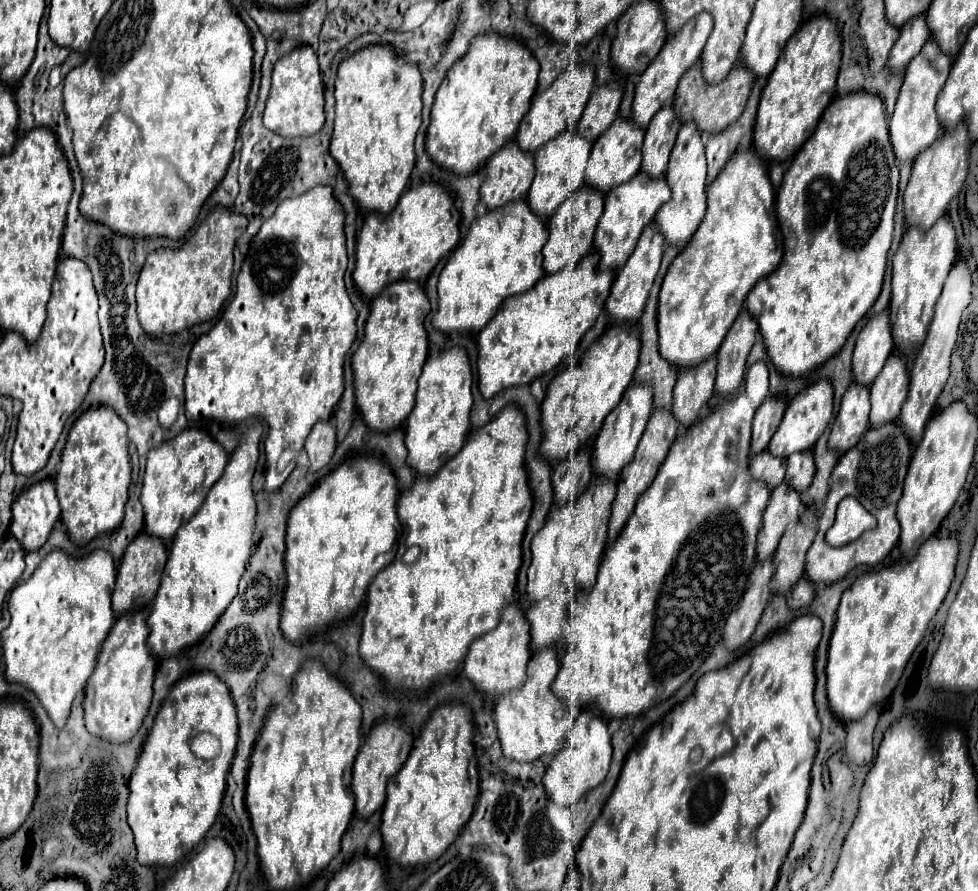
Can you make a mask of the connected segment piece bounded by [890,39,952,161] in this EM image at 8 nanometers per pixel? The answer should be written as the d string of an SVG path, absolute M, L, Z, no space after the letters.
M932 39L926 41L922 51L906 67L904 85L900 89L894 115L890 119L890 141L894 147L894 155L898 159L914 161L920 151L924 151L928 145L936 141L940 131L940 121L936 115L936 97L942 91L950 69L952 69L952 57L942 53L938 43Z

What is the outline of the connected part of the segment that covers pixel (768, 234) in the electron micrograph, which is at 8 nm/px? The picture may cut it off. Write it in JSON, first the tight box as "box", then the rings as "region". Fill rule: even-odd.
{"box":[658,147,784,367],"region":[[[752,147],[728,159],[728,165],[724,165],[720,177],[716,177],[716,181],[708,187],[706,195],[708,195],[706,217],[700,229],[688,241],[688,245],[670,263],[660,289],[660,303],[658,303],[660,355],[666,361],[672,361],[672,365],[676,367],[698,365],[700,361],[716,353],[728,329],[732,327],[732,321],[738,317],[748,291],[754,287],[758,279],[770,275],[780,265],[784,253],[782,233],[774,209],[774,189],[768,179],[768,167]]]}

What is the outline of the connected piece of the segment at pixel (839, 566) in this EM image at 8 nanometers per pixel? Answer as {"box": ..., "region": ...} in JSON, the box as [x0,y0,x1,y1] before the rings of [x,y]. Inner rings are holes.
{"box":[806,421,910,583],"region":[[[890,421],[880,427],[870,427],[860,439],[860,443],[838,459],[830,477],[830,493],[828,493],[824,511],[820,515],[818,535],[806,555],[806,577],[810,581],[834,583],[842,579],[848,571],[852,571],[856,565],[876,565],[892,551],[900,535],[896,505],[902,497],[902,483],[906,477],[908,463],[910,463],[910,443],[898,421]],[[850,495],[856,497],[876,517],[876,529],[864,531],[862,537],[858,537],[856,541],[844,547],[830,547],[824,539],[826,531],[834,523],[834,513],[838,503]]]}

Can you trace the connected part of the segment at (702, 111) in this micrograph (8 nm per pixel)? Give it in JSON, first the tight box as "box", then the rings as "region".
{"box":[674,61,754,133],"region":[[[698,61],[692,65],[692,69],[688,69],[688,73],[684,73],[676,89],[676,99],[674,99],[676,117],[680,117],[682,123],[694,121],[702,133],[720,133],[726,127],[730,127],[744,111],[752,91],[752,83],[754,83],[754,75],[744,65],[734,65],[722,83],[708,85],[702,79],[702,65]]]}

